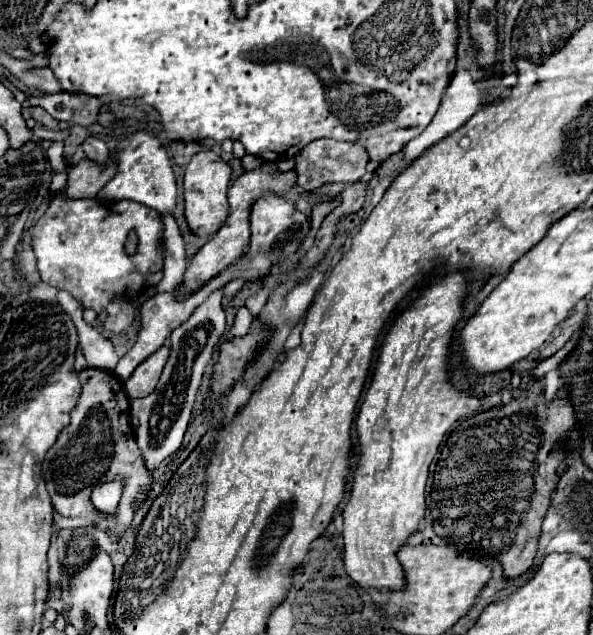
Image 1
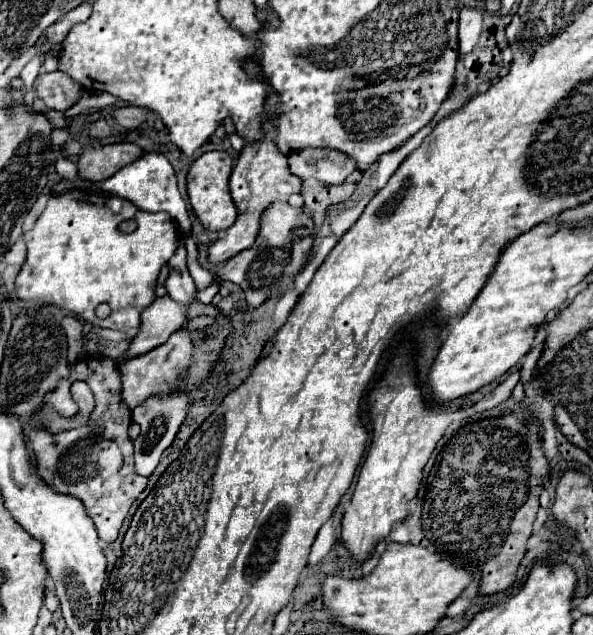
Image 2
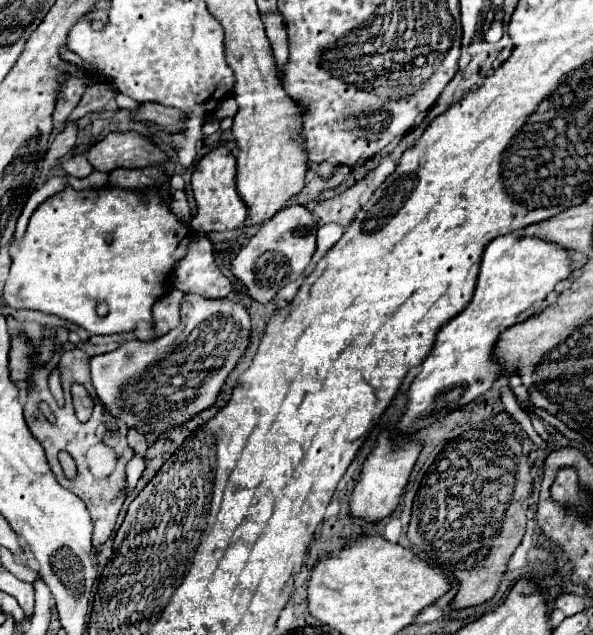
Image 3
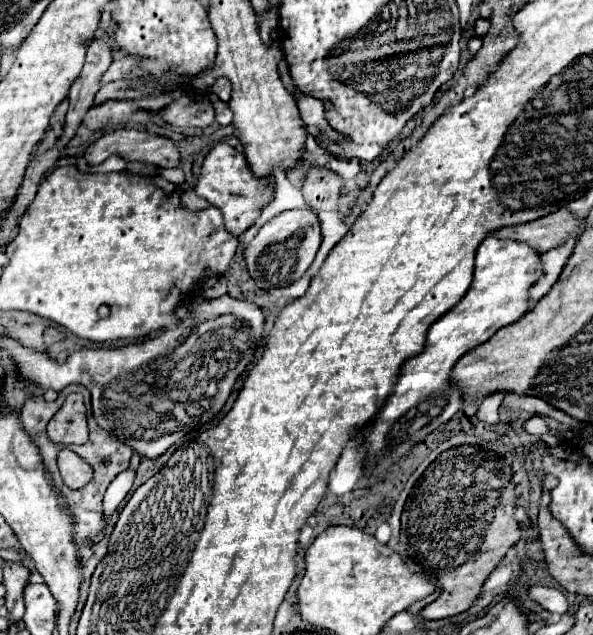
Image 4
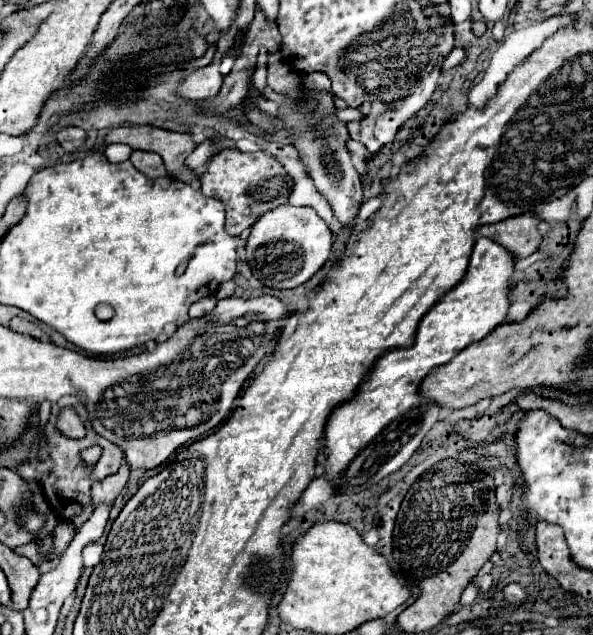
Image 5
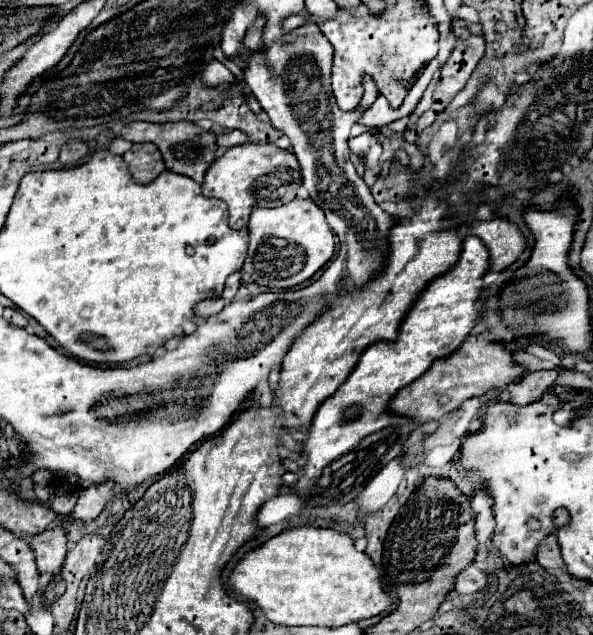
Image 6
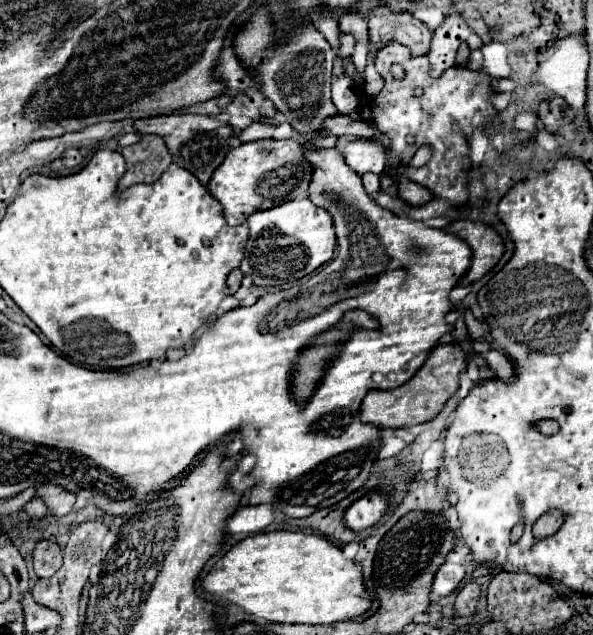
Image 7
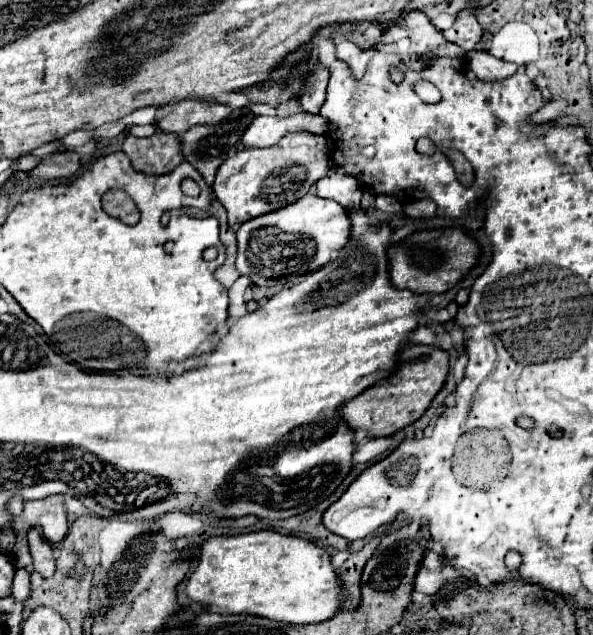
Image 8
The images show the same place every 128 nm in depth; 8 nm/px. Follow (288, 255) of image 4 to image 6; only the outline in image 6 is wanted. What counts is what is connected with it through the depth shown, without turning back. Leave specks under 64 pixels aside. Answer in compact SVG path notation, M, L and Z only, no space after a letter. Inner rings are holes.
M296 198L290 204L284 204L278 208L256 208L256 212L252 212L252 216L250 216L248 230L250 230L250 246L248 246L248 254L246 254L242 272L250 274L258 286L268 286L268 288L298 286L304 280L308 280L310 276L314 276L334 256L334 234L326 224L324 212L312 200Z

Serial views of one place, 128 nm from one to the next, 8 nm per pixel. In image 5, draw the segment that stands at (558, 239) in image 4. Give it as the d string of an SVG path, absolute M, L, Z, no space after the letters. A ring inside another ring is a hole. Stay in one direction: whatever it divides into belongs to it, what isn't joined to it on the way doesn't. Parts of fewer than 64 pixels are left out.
M532 214L506 218L496 224L494 242L504 246L514 256L514 260L526 258L534 254L542 242L542 236L536 224L538 224L538 218L534 218Z

